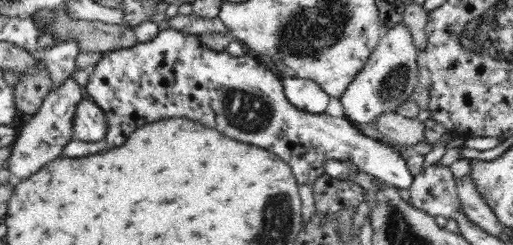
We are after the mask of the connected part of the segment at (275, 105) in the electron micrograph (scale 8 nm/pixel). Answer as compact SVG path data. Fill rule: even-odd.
M160 30L158 36L148 43L138 43L132 48L106 51L92 71L92 79L84 89L87 95L96 100L104 110L107 119L105 143L107 148L119 146L137 127L162 118L183 117L196 120L208 127L216 128L222 134L263 147L272 151L291 167L299 183L313 183L324 175L322 162L327 159L350 161L368 175L409 189L415 175L408 169L406 158L401 152L378 139L365 136L356 130L346 118L332 117L325 112L314 114L294 107L284 95L280 75L266 68L257 58L248 56L233 57L227 51L213 51L202 47L196 35L179 30Z

